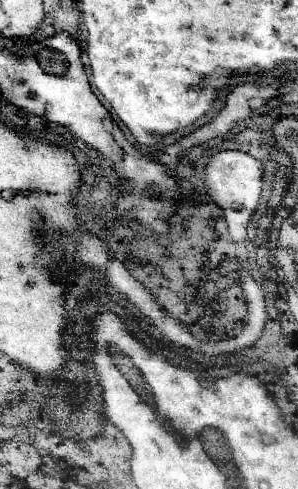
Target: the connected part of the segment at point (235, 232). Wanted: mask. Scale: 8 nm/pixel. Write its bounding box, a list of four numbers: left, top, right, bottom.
[204,150,264,242]

